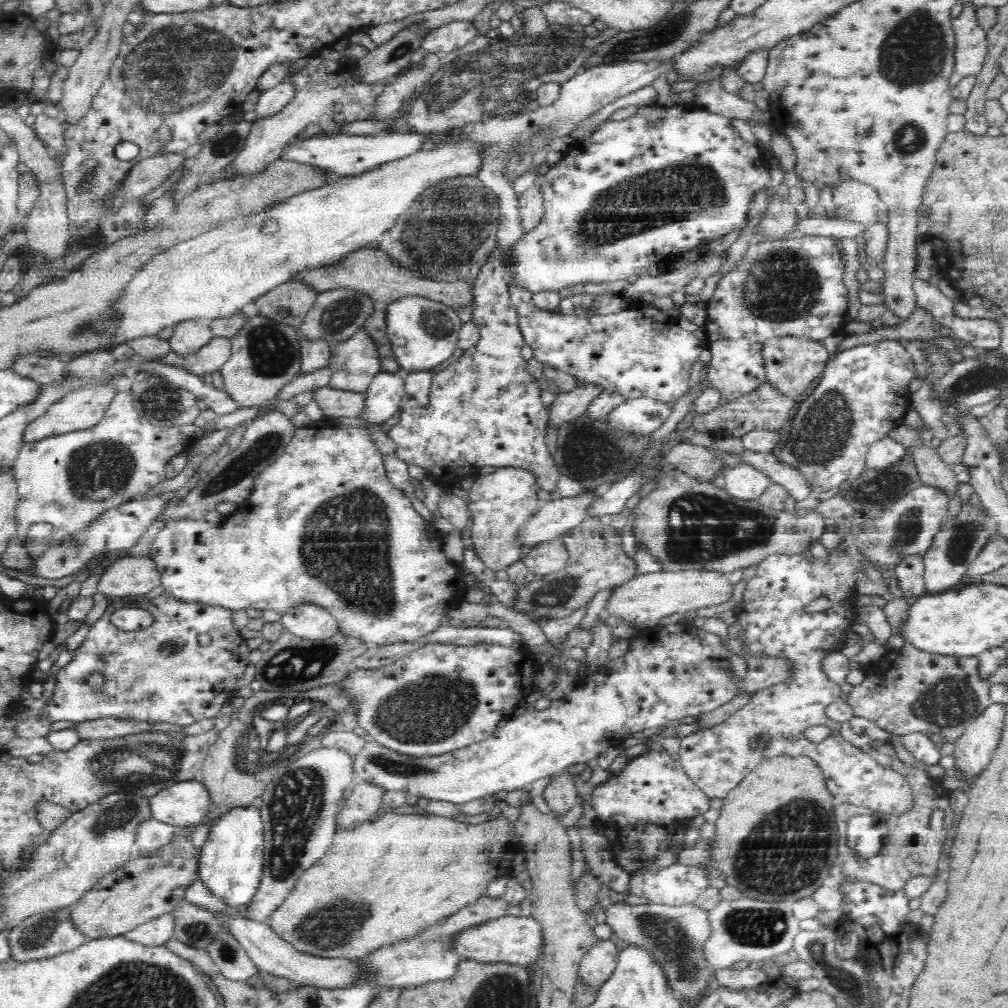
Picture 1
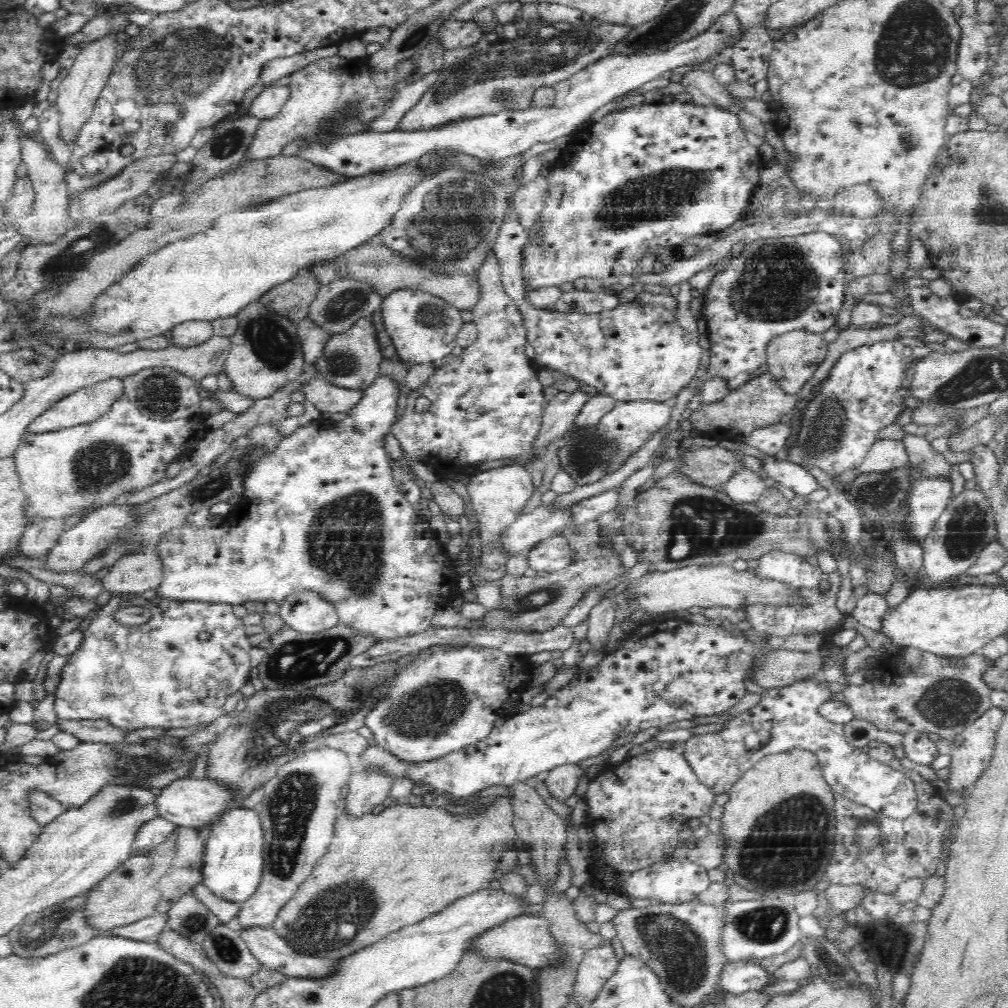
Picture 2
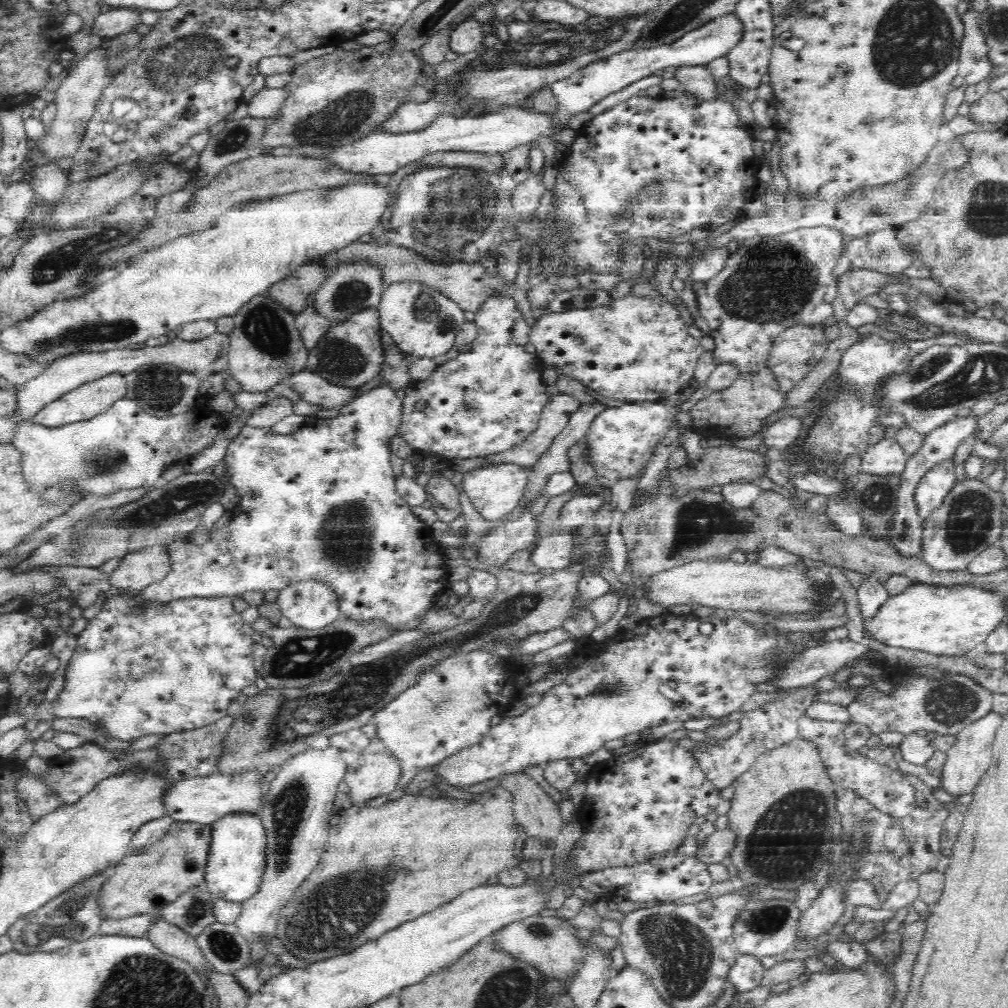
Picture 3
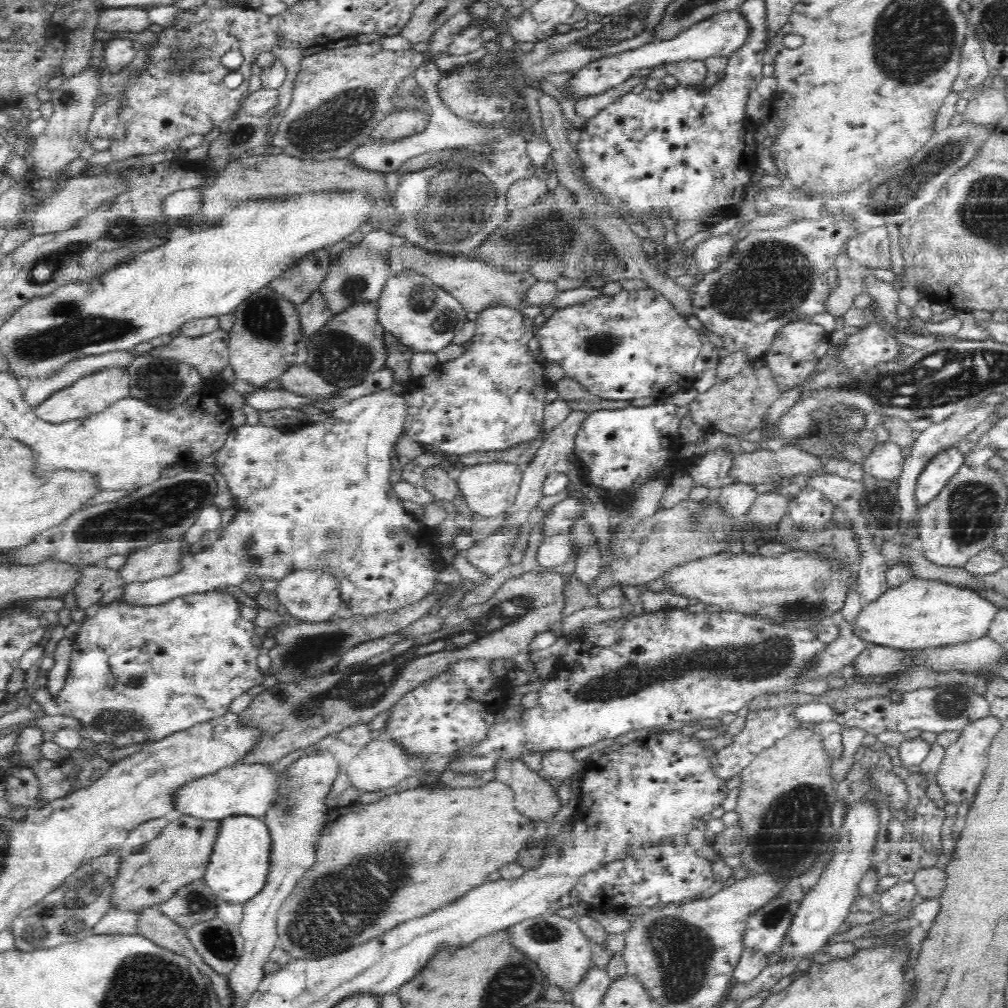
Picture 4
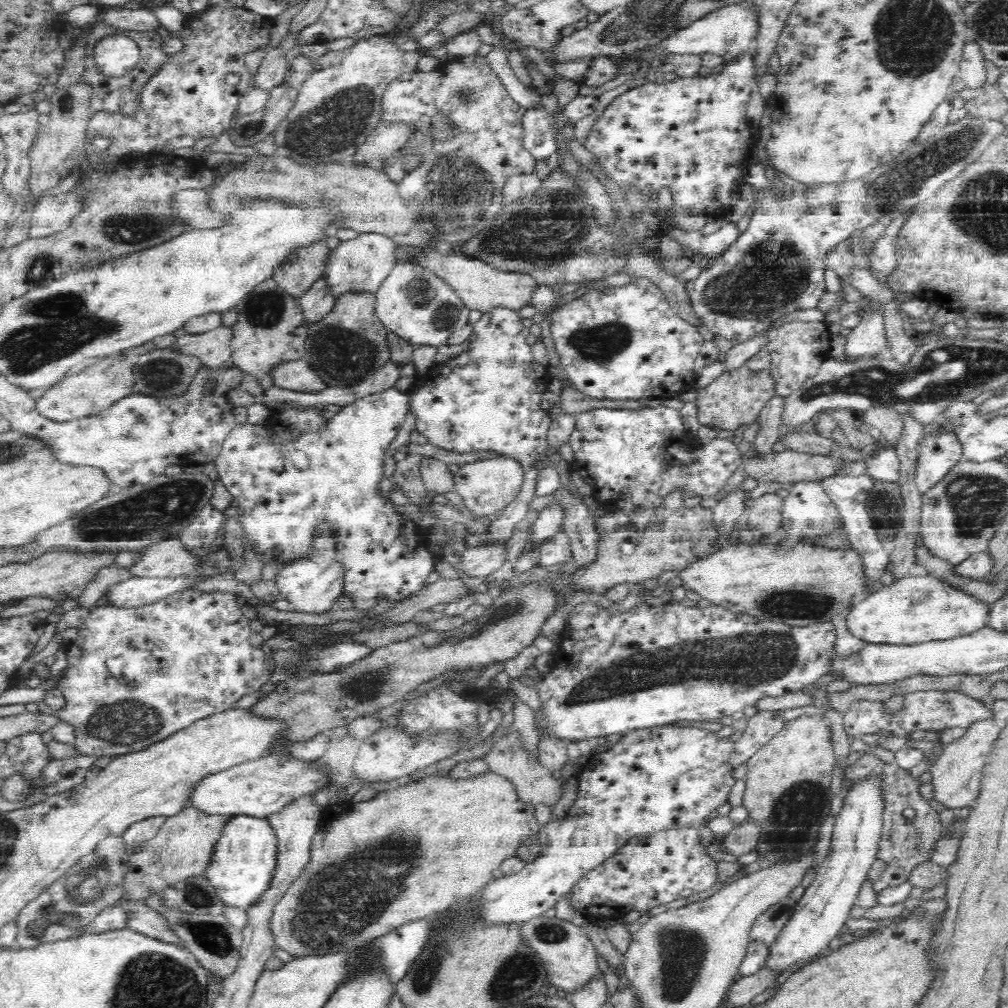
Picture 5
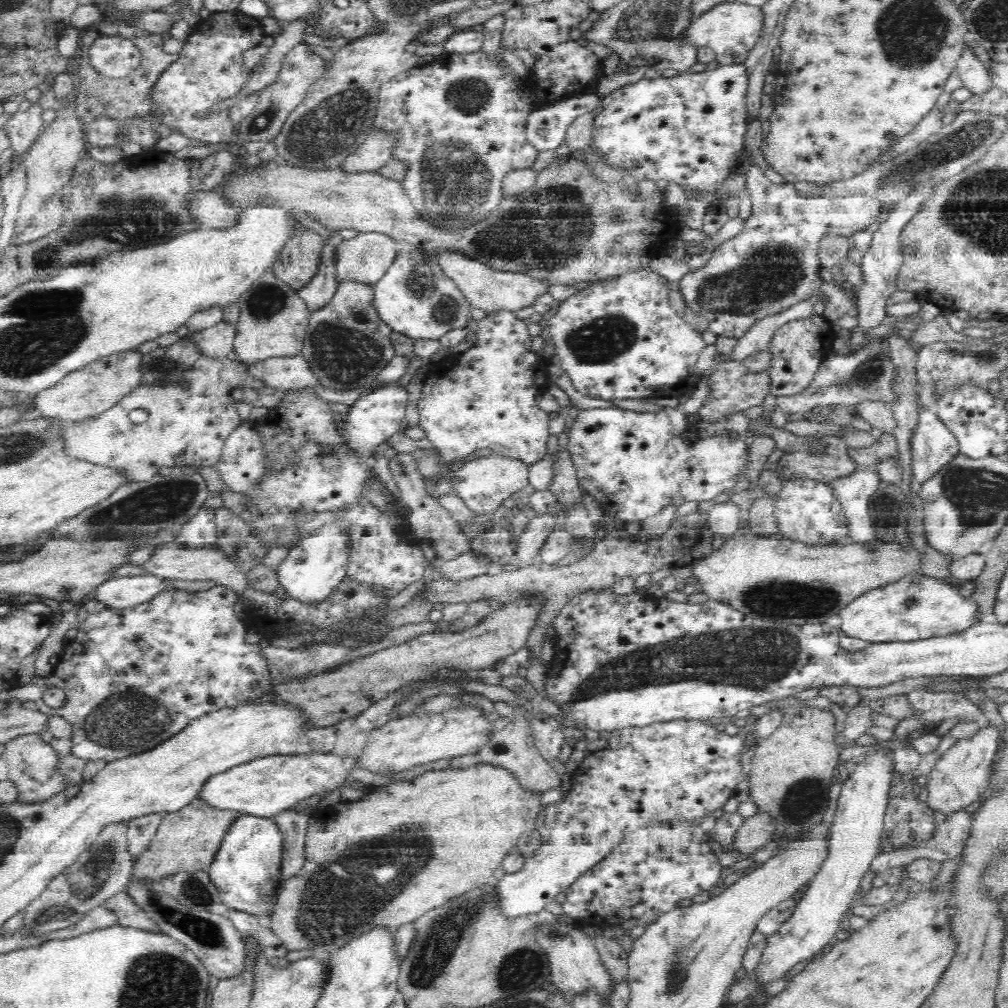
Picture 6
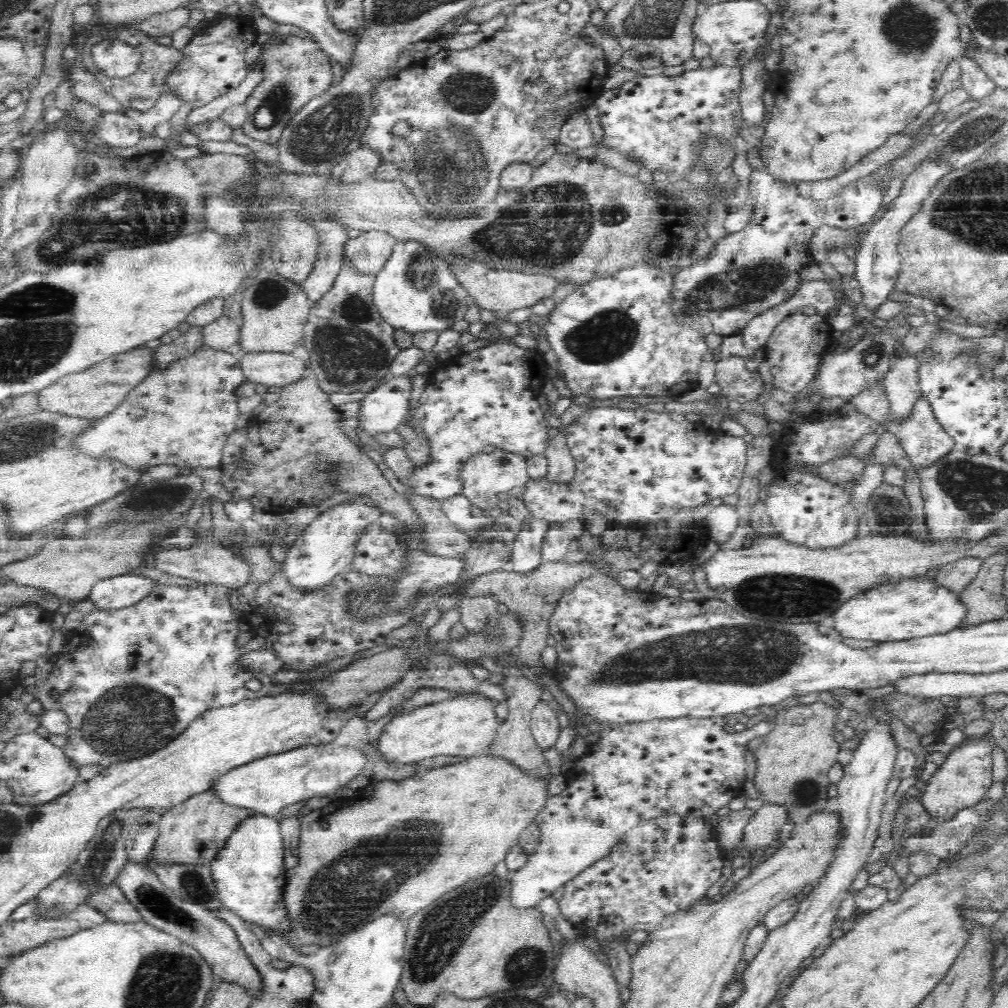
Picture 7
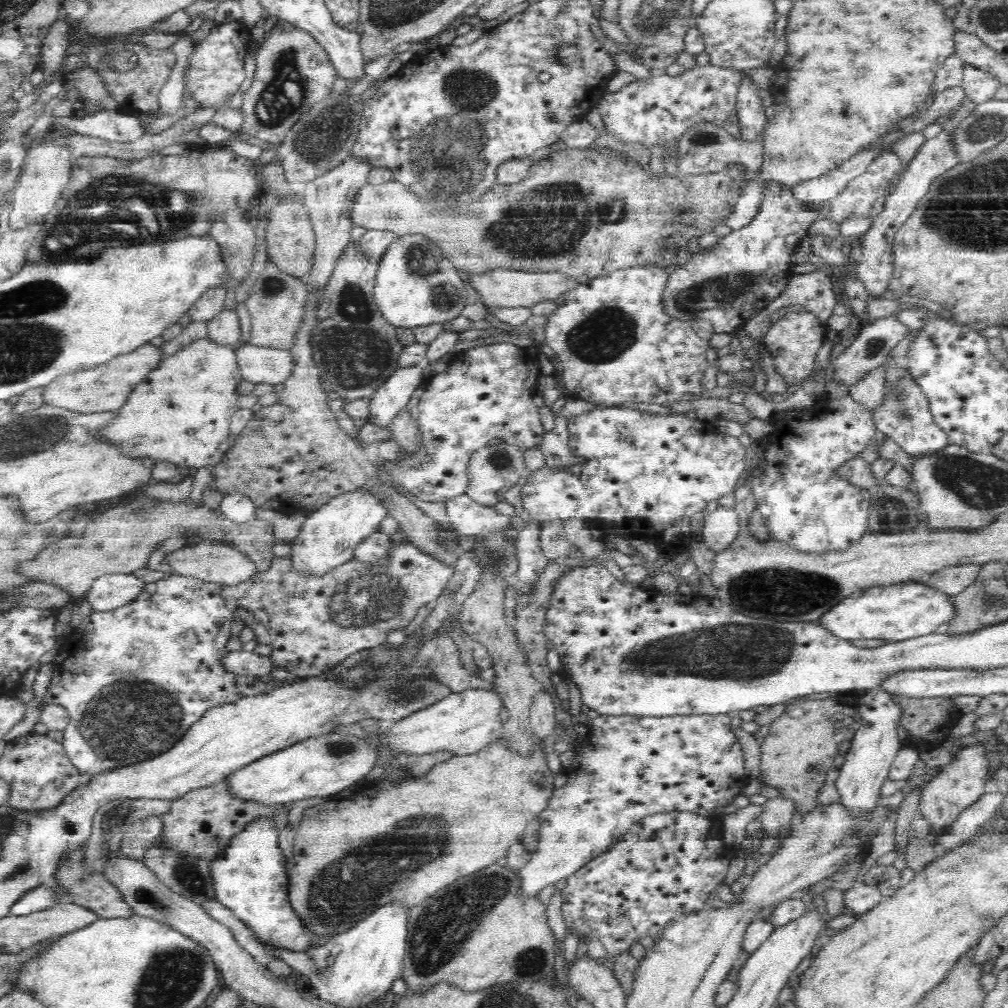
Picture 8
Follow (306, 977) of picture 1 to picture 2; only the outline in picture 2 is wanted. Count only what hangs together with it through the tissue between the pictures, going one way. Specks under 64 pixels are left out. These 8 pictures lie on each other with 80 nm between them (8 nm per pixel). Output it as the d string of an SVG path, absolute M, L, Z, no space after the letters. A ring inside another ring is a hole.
M273 928L242 931L241 935L260 962L287 976L310 976L311 973L326 972L334 962L334 959L298 955Z

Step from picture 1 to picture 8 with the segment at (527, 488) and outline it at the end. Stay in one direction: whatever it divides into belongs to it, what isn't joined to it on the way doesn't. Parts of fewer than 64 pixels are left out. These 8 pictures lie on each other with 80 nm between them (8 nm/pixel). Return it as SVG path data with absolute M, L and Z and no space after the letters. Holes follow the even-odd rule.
M500 441L494 446L484 445L470 457L468 467L469 485L465 494L483 505L494 505L498 502L498 493L516 483L526 473L524 449L518 445Z

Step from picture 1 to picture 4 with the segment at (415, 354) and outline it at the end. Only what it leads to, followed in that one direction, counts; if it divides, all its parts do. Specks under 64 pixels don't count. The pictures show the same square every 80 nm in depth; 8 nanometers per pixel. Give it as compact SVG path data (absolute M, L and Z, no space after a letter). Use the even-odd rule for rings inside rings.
M400 268L393 272L376 301L379 323L414 352L431 350L436 353L450 344L454 334L468 322L468 312L458 298L434 282L432 277L414 268Z

